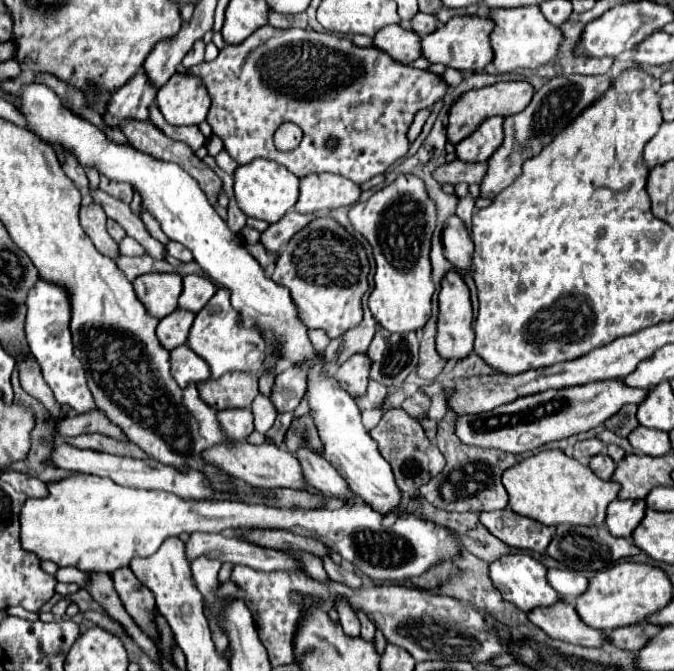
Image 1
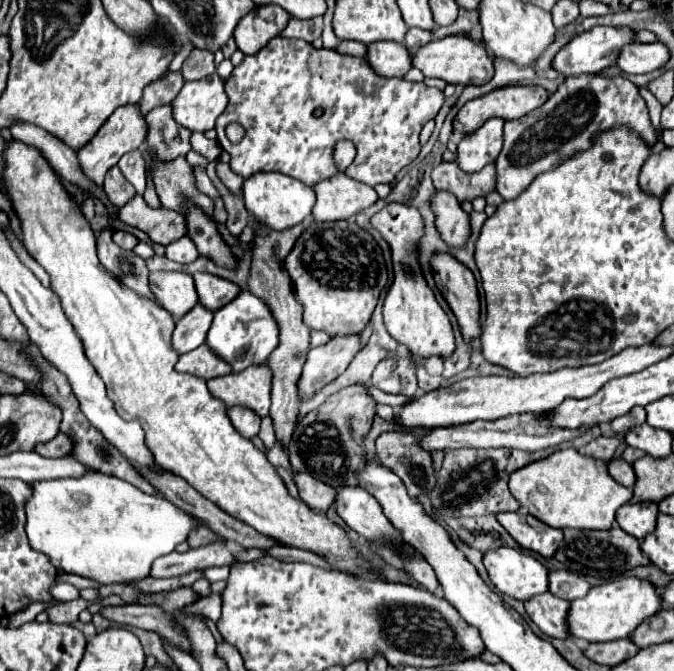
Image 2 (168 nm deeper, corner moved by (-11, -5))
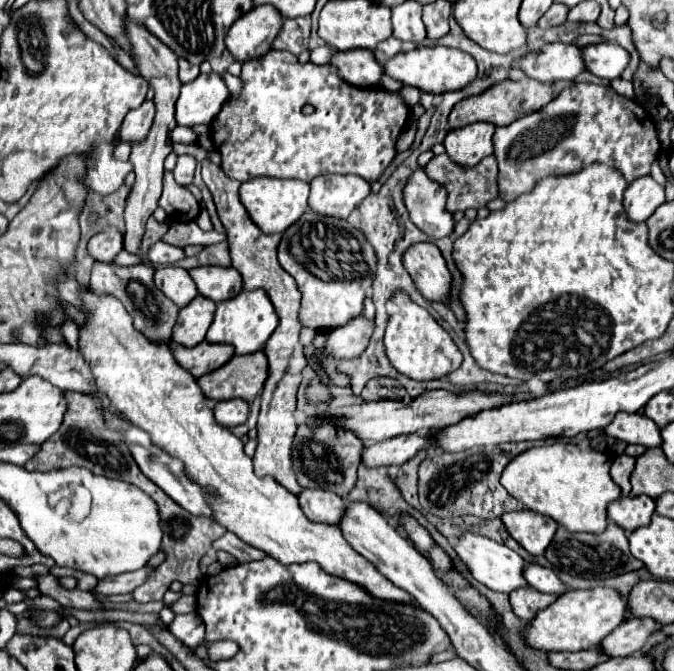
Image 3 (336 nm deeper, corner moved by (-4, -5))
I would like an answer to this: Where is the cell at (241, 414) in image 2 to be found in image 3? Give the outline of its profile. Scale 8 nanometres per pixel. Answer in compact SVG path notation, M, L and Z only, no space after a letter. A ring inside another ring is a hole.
M229 399L229 401L219 401L213 409L215 421L223 427L237 427L243 425L249 417L249 405L243 399Z

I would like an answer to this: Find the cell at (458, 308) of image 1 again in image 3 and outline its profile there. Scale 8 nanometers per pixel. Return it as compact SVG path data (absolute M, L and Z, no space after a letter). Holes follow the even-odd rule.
M417 243L409 247L409 251L405 251L403 255L403 263L425 299L449 305L453 275L437 245Z

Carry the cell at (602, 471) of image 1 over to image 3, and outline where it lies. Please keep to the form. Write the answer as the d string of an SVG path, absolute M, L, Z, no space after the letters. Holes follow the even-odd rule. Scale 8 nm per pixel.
M619 455L611 465L611 479L621 487L623 495L629 495L629 491L631 491L629 475L631 475L633 467L635 467L635 459L629 455Z

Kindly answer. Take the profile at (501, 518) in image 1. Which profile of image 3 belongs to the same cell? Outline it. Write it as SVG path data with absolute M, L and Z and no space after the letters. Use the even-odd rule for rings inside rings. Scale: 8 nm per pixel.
M527 509L505 513L501 521L505 523L509 535L531 555L543 555L559 527L551 517L543 517Z

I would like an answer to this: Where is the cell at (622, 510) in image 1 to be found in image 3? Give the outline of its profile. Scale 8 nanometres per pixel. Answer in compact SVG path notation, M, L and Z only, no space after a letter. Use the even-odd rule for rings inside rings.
M647 495L621 497L607 507L609 519L627 533L633 533L635 529L649 525L653 513L655 513L655 501Z

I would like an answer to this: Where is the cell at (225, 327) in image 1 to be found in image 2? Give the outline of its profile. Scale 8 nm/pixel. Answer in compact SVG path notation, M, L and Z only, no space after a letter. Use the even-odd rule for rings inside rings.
M242 291L234 301L214 313L206 345L228 361L234 371L242 371L250 365L262 365L278 345L278 323L270 307L260 297L252 295L250 291Z

